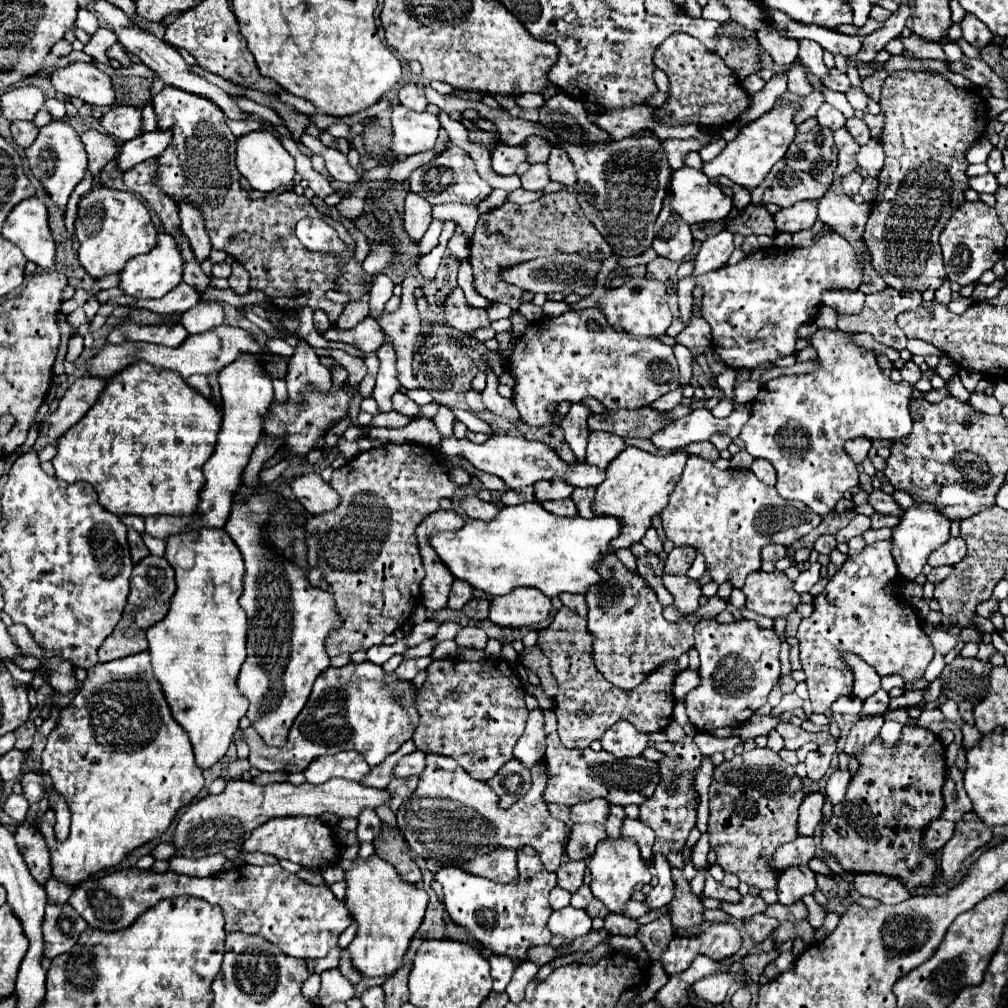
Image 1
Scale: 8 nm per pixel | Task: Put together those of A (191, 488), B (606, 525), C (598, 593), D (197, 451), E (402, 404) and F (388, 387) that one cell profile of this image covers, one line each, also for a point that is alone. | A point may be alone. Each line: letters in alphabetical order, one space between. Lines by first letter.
A D
B
C
E
F

